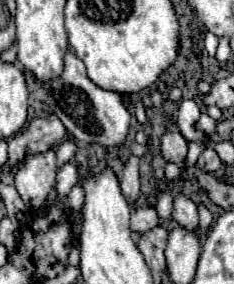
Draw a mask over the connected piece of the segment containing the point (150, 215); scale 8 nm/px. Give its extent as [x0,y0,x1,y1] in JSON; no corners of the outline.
[131,206,159,234]

